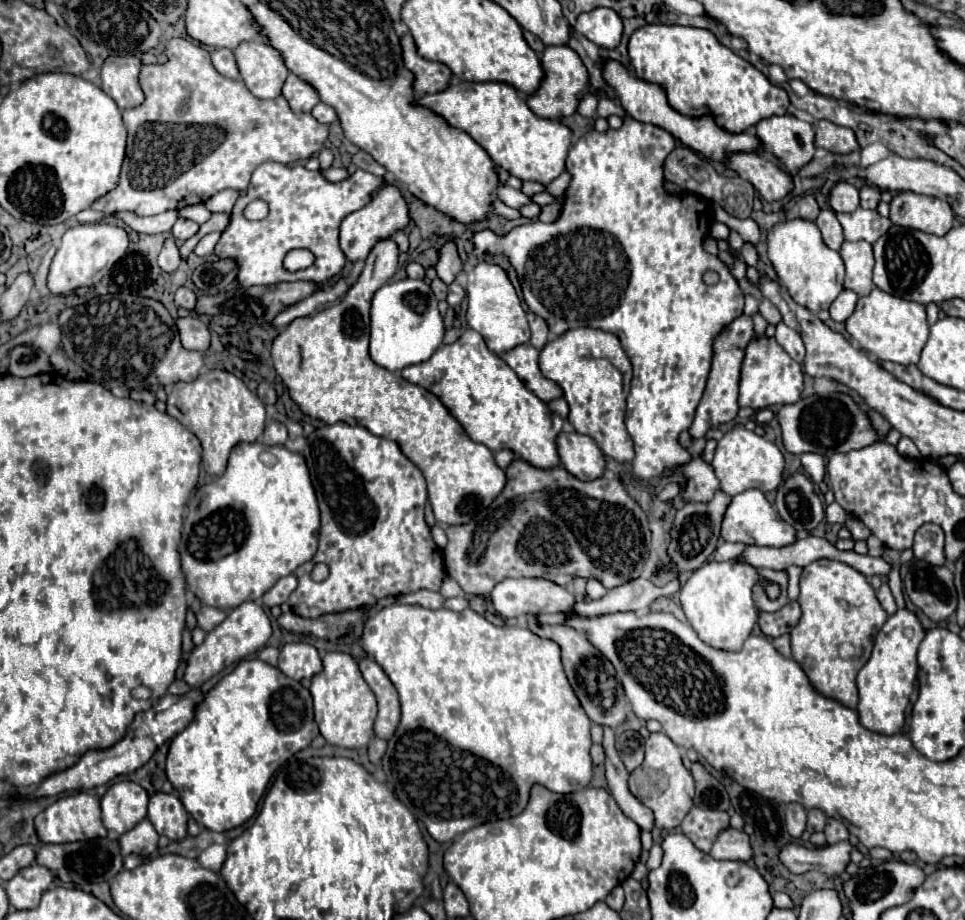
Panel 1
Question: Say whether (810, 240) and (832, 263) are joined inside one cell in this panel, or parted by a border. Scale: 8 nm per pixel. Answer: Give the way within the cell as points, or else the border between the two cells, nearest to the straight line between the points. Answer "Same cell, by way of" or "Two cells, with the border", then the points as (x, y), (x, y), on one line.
Same cell, by way of (818, 255)

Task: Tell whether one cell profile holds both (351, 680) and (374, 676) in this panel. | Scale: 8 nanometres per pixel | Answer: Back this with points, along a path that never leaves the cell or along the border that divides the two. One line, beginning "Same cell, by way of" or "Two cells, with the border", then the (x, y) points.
Two cells, with the border (358, 662), (365, 682), (367, 682), (377, 699), (378, 714), (374, 723), (374, 737)

